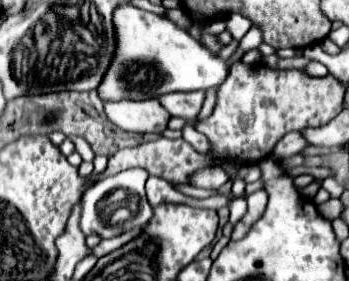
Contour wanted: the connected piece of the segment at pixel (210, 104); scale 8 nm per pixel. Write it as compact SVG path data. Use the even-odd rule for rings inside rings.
M216 87L210 88L206 91L206 98L205 98L204 104L194 124L197 121L203 120L212 114L213 108L216 103L216 91L217 91Z

